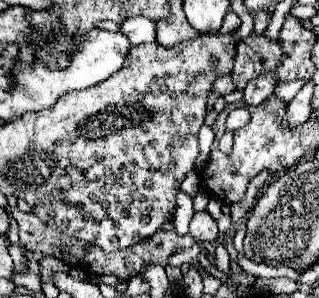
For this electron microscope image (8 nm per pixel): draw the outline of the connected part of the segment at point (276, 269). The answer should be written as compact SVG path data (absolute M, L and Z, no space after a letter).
M230 240L229 243L225 246L226 250L231 259L234 259L238 262L240 267L244 269L247 273L254 275L254 277L259 278L277 278L277 277L286 277L292 280L297 280L301 275L301 272L295 269L292 269L286 265L271 266L266 264L256 264L250 261L245 256L240 256L236 249L233 246L233 242Z

